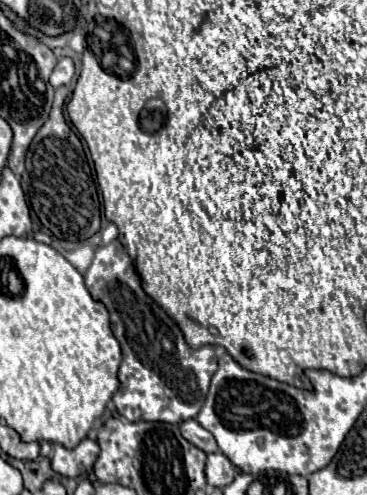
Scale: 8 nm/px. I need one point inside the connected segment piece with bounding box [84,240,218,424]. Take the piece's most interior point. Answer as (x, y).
(161, 378)

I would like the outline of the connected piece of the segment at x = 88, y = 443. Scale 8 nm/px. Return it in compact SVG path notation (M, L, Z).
M84 438L74 450L66 450L60 444L54 444L52 450L54 450L54 456L50 460L52 470L66 478L78 478L80 474L88 472L100 454L96 440L90 438Z

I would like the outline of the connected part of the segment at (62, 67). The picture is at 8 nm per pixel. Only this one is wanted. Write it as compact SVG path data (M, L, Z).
M62 58L62 60L58 60L58 64L56 64L56 68L54 68L52 76L50 76L50 84L54 88L66 86L66 84L70 84L72 76L74 76L74 62L72 62L72 58Z

